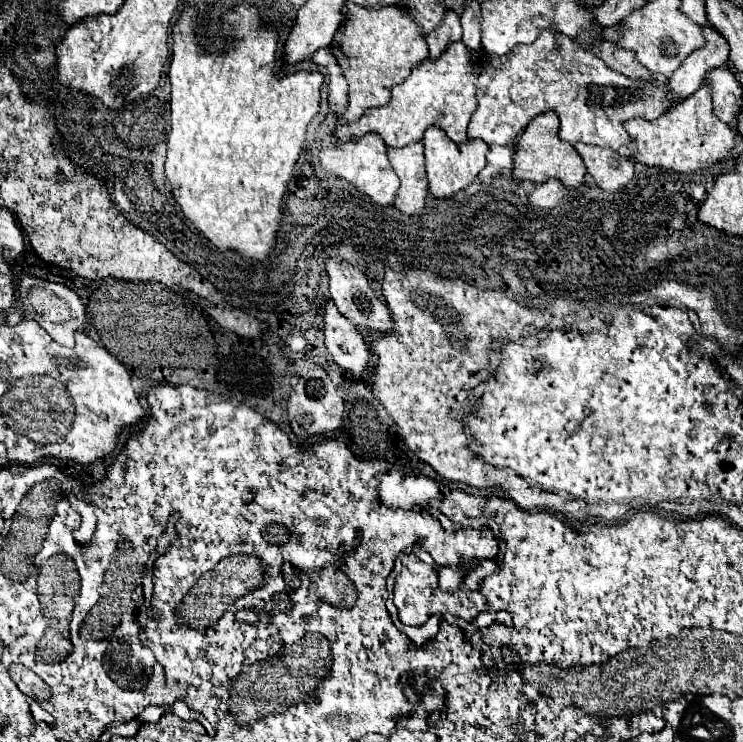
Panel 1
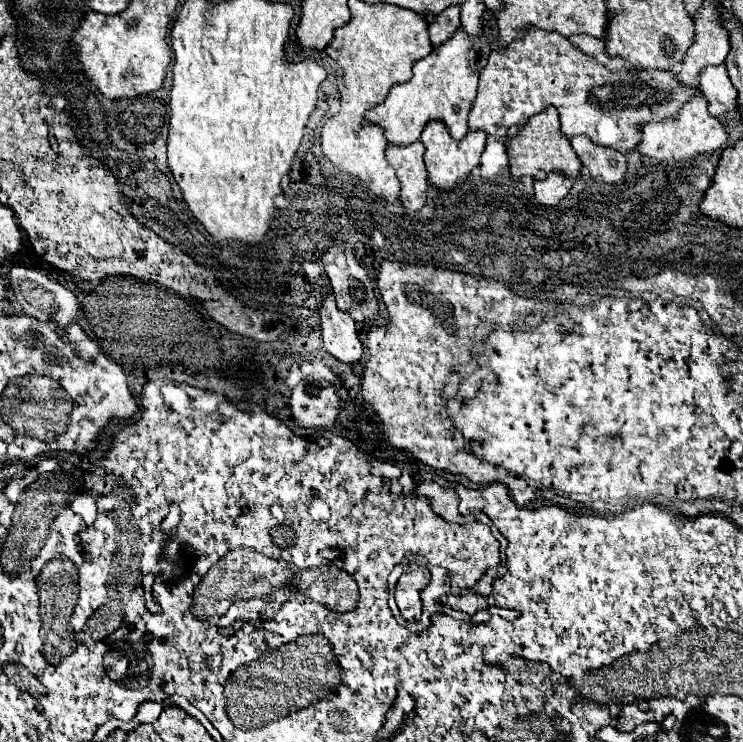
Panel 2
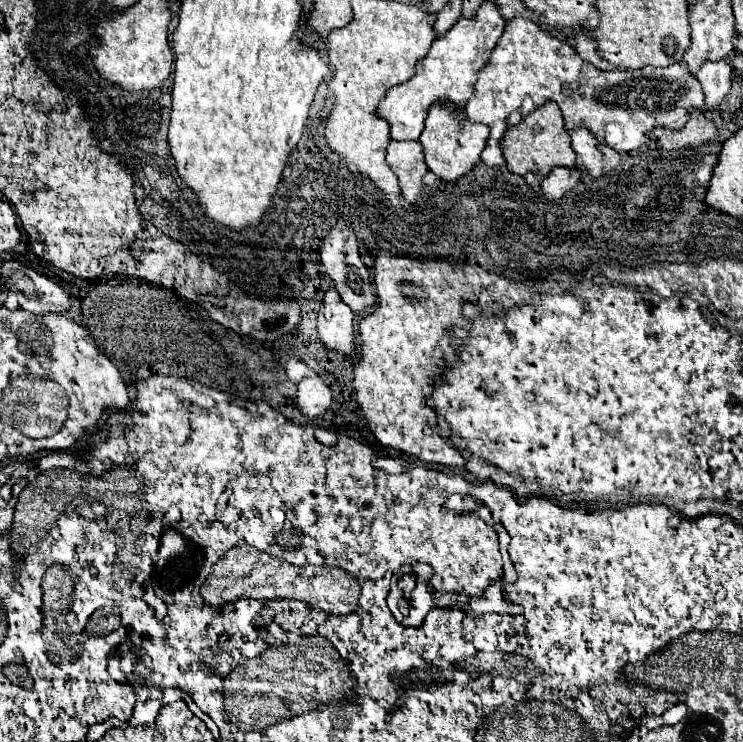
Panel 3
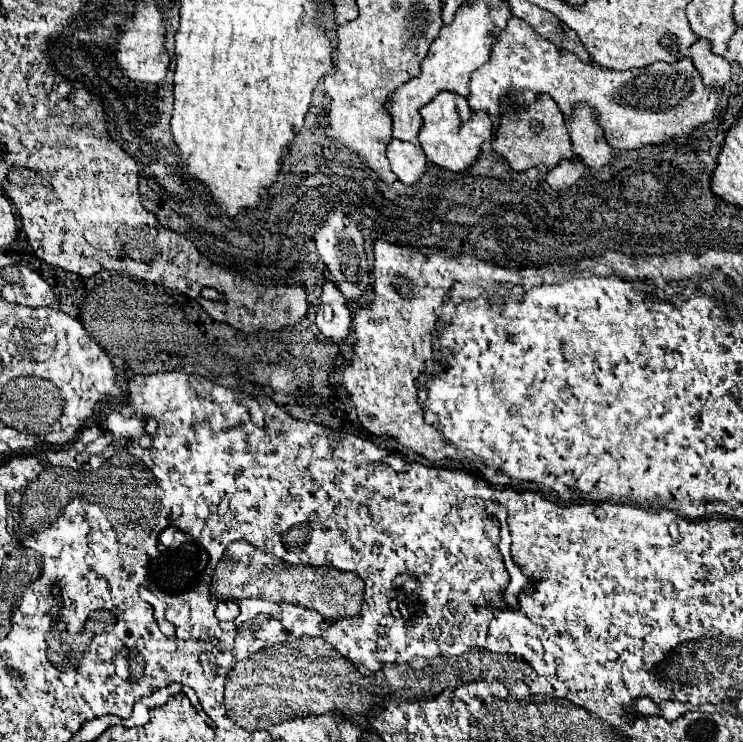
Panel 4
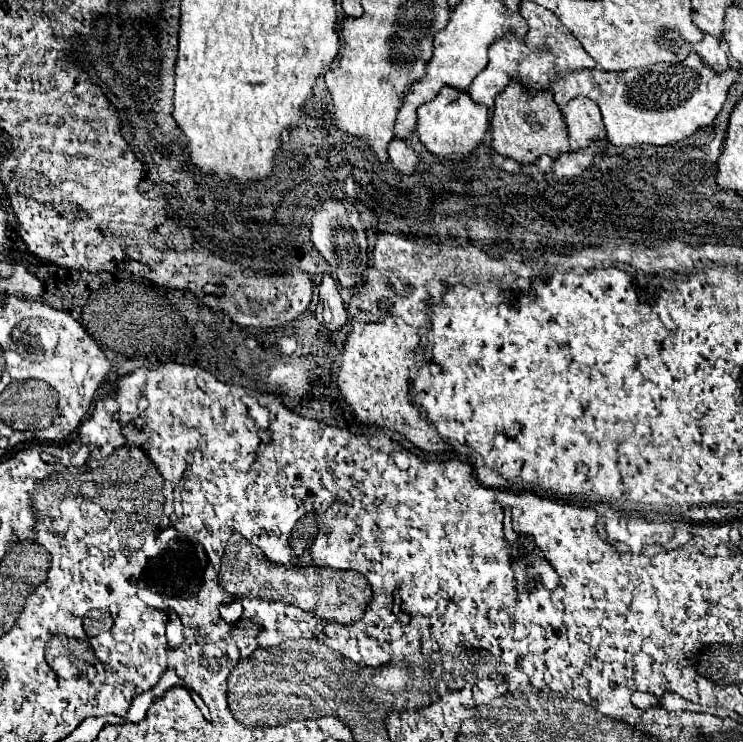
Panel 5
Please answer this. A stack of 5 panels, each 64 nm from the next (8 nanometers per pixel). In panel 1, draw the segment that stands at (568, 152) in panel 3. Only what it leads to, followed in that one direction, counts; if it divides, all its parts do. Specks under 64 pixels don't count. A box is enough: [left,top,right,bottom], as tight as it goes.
[512,110,586,188]

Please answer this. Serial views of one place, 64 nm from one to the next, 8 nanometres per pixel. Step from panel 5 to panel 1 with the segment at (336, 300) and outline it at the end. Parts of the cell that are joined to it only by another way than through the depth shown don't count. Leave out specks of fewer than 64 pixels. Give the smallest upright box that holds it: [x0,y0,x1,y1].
[324,300,370,376]

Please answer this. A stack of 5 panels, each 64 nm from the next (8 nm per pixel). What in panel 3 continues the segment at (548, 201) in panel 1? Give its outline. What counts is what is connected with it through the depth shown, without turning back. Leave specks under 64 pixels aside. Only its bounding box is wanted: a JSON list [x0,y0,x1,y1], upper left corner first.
[542,166,580,196]

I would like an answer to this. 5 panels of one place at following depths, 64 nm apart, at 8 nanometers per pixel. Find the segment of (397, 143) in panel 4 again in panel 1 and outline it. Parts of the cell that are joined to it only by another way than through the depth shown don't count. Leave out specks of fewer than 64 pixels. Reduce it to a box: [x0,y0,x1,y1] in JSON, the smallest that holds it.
[388,142,428,216]

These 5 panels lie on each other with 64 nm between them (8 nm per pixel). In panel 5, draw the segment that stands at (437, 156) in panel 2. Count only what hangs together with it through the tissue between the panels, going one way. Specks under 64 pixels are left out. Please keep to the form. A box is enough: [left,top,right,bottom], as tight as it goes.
[416,86,488,160]

